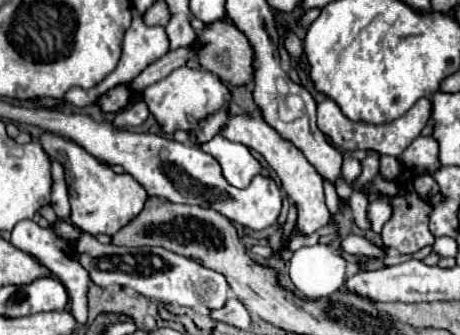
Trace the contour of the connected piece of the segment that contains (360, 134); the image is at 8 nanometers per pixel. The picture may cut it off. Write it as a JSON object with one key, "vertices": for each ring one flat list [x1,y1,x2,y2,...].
{"vertices":[[324,98,318,104,318,128,326,136,330,136,338,146,342,146,344,150,376,150,388,156,400,156,412,144,412,140,422,132,430,116,432,116,432,102,428,98,420,98,420,102,416,102,404,116,400,116,398,120,390,124,380,124,380,126,366,124,366,122,354,122,346,118,340,106,332,98]]}

